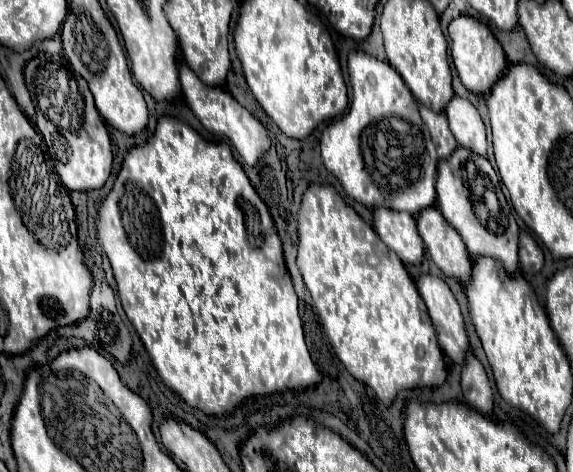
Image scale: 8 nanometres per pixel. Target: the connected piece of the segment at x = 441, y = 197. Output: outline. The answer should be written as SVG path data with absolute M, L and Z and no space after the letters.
M455 149L455 153L449 157L449 159L443 159L439 161L439 175L437 175L437 209L441 211L441 215L459 231L459 235L463 237L465 245L467 245L467 251L469 255L475 259L475 257L493 257L497 259L505 273L507 275L515 275L519 273L519 259L517 259L517 237L519 237L519 227L515 221L509 221L505 231L495 235L491 233L485 225L479 223L479 219L475 217L473 213L473 205L471 205L471 199L469 199L469 191L467 187L463 185L463 167L465 163L471 159L471 151L469 149Z

